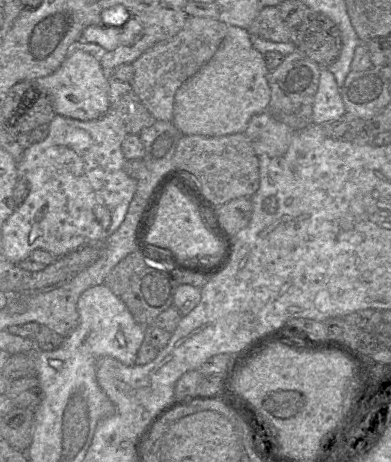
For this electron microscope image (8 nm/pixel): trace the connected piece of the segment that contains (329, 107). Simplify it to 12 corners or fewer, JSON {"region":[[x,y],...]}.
{"region":[[321,67],[313,103],[313,124],[345,113],[341,88]]}

